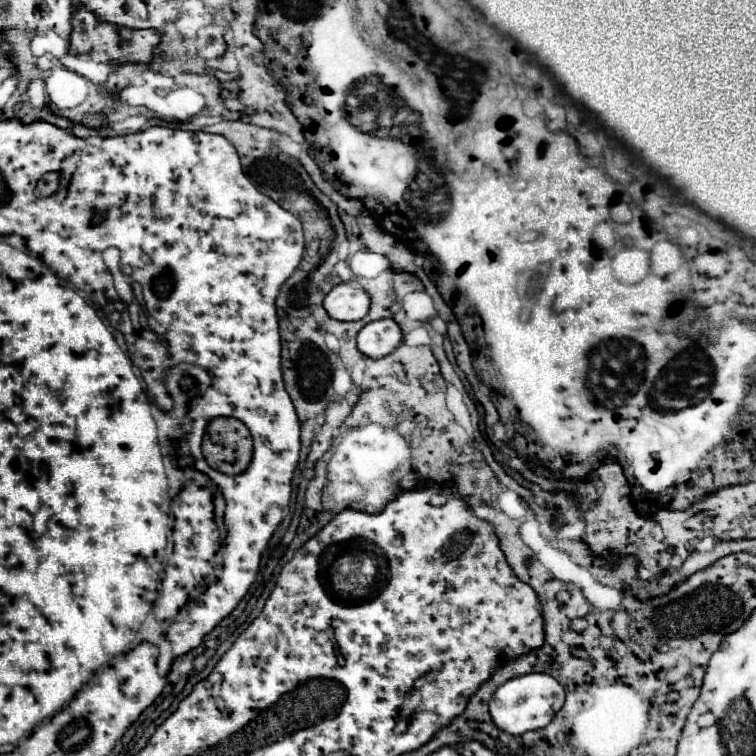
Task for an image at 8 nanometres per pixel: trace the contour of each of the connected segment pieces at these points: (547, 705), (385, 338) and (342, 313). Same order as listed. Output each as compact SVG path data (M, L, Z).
M517 676L497 688L489 702L489 714L497 728L509 734L523 734L547 726L565 702L565 690L553 676Z
M381 318L363 326L357 334L357 348L369 358L383 358L391 354L403 340L403 332L393 318Z
M343 282L325 296L323 306L331 318L351 322L367 316L371 298L363 288L355 288L351 282Z

